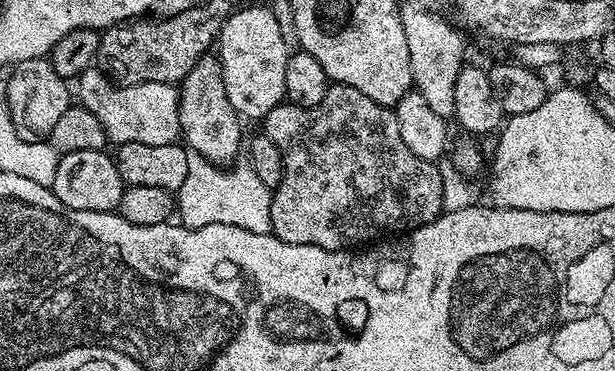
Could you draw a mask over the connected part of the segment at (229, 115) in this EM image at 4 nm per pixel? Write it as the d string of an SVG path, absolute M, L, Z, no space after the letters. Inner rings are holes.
M210 53L203 55L202 59L196 61L196 65L192 65L190 72L182 78L177 90L180 135L189 150L220 168L233 164L239 158L237 155L238 146L242 143L243 120L232 105L232 101L228 101L220 60Z

